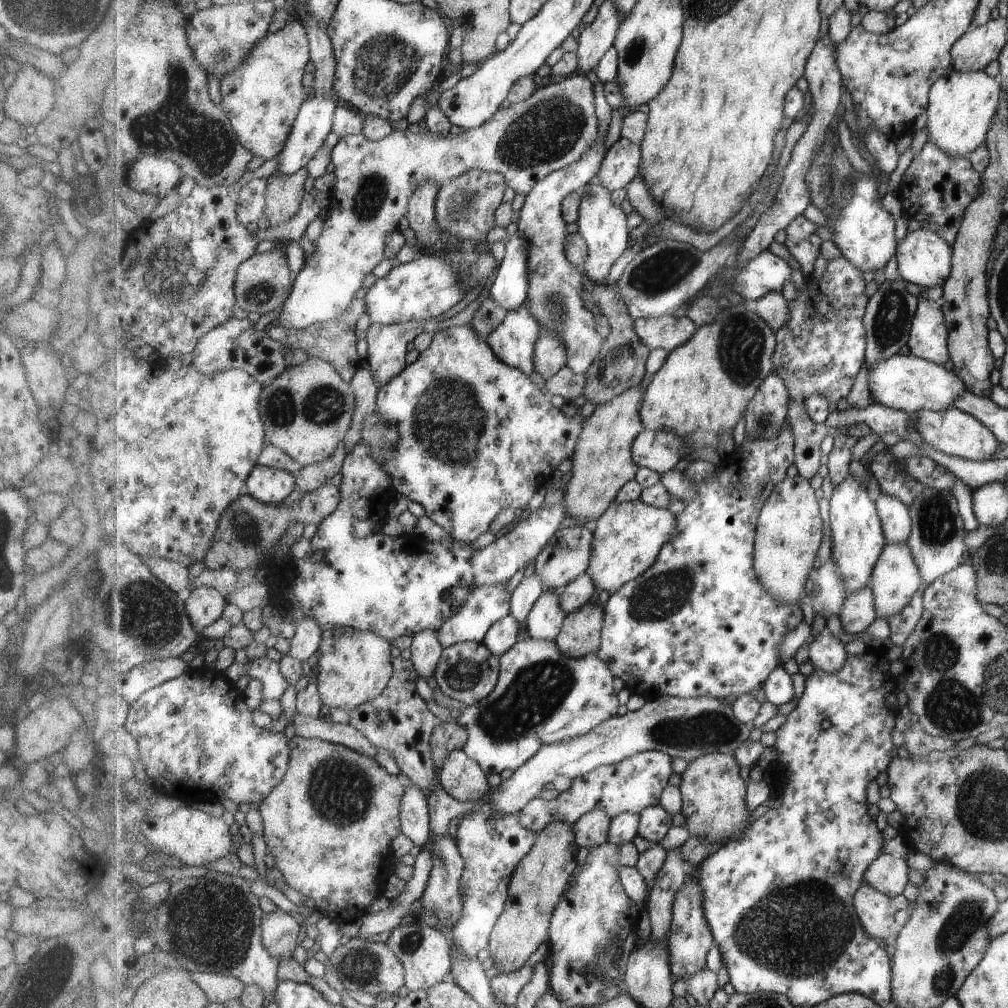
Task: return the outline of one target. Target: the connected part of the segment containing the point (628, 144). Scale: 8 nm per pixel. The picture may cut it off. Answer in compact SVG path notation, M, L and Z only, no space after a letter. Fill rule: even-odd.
M621 137L609 148L598 178L609 192L619 188L626 190L639 176L643 160L641 144Z

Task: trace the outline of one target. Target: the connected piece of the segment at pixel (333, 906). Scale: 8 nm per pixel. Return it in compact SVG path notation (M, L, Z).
M295 736L290 740L290 748L292 753L288 775L273 790L272 795L267 796L263 800L263 803L258 808L264 820L263 836L268 846L267 853L271 854L275 859L274 865L281 871L288 887L298 891L301 896L313 899L318 907L318 911L324 917L331 918L331 920L337 922L362 919L365 916L365 910L369 908L369 904L379 897L379 892L381 892L381 876L387 870L390 872L394 870L393 866L395 866L396 858L391 848L391 842L393 842L393 838L397 838L401 834L401 800L405 796L405 786L403 786L399 776L391 775L385 768L382 768L376 758L369 758L369 756L355 752L344 745L337 745L320 739L307 739Z

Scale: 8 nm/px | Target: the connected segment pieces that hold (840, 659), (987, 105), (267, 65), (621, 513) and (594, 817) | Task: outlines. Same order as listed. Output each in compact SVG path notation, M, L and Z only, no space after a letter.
M825 627L810 644L809 659L812 667L825 672L840 672L849 659L845 645Z
M954 69L949 76L941 78L933 87L930 92L930 104L928 110L927 122L925 127L928 129L928 142L937 142L937 146L941 150L945 150L947 154L953 156L963 156L969 159L981 144L986 144L988 139L989 130L993 126L993 120L996 119L1000 111L1001 98L1005 94L1002 88L1002 82L999 77L991 77L986 74L984 70L978 72L959 72Z
M291 21L279 32L269 32L260 44L253 46L243 64L220 82L222 108L227 112L241 144L264 161L281 155L289 142L301 106L308 100L303 76L312 50L306 26Z
M641 500L614 503L593 527L593 557L586 574L593 578L598 590L606 590L613 595L631 580L645 575L657 563L665 544L677 534L677 516L667 508L656 508Z
M603 808L587 812L575 825L577 845L580 848L597 848L609 840L613 818Z

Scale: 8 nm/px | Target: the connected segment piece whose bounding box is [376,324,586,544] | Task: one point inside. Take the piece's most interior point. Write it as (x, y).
(477, 436)

